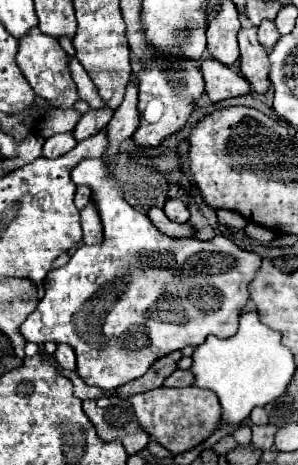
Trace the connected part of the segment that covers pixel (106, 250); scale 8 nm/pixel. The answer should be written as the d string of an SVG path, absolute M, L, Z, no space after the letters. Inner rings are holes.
M105 156L85 158L71 170L73 182L77 186L89 186L93 192L93 202L99 210L105 238L99 246L77 248L67 266L53 268L47 274L43 300L19 326L19 332L27 342L45 344L51 340L57 344L69 344L77 357L78 376L87 384L105 390L113 390L143 376L157 358L173 350L181 350L183 346L199 346L209 334L217 338L233 336L237 332L239 314L249 300L247 286L263 262L259 254L241 250L223 236L215 236L213 240L197 240L161 234L145 214L127 204L117 180L117 170L119 166L111 166ZM163 294L181 296L183 304L155 304Z

